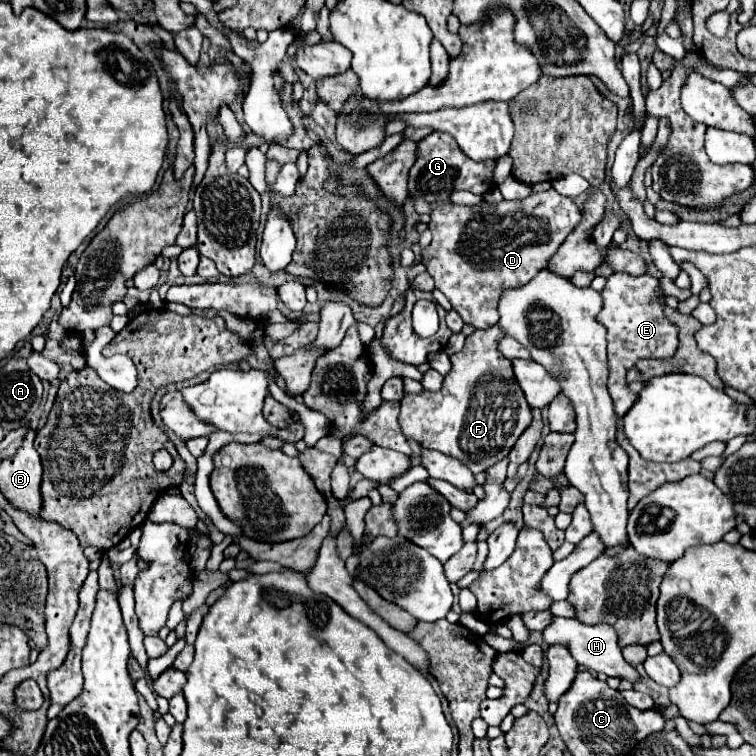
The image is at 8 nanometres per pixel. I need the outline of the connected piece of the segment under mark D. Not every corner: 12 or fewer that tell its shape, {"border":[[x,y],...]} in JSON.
{"border":[[553,188],[431,212],[421,262],[473,328],[581,222]]}

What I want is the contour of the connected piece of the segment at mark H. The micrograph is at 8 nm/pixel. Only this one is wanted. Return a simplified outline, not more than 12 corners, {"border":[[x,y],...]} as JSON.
{"border":[[559,618],[545,628],[591,672],[635,682],[609,624]]}

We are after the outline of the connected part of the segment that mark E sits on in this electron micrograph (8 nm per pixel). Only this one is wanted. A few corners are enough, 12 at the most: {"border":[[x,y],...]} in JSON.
{"border":[[613,272],[603,310],[607,388],[618,418],[639,358],[669,358],[677,328],[659,280]]}

